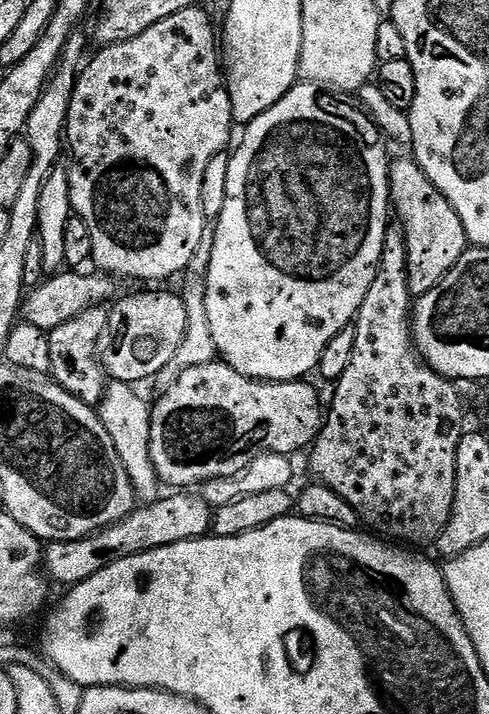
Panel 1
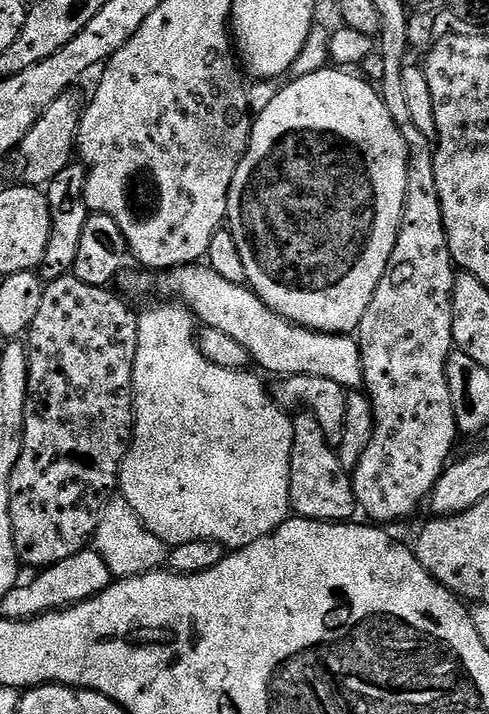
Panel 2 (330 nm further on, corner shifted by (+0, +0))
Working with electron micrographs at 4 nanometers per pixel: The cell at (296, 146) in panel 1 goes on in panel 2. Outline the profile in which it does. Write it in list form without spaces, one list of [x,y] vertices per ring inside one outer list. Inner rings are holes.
[[[329,66],[314,74],[289,79],[289,84],[277,91],[274,102],[270,102],[270,106],[266,106],[266,110],[262,110],[253,119],[252,141],[248,143],[246,154],[232,179],[226,217],[227,227],[231,228],[234,234],[234,242],[238,242],[238,251],[242,253],[242,262],[246,265],[247,287],[282,318],[315,332],[337,334],[352,334],[359,329],[362,314],[366,314],[366,306],[370,306],[370,298],[374,298],[374,290],[378,290],[378,282],[382,282],[386,274],[394,242],[400,233],[408,165],[407,145],[394,118],[390,118],[390,110],[386,110],[379,91],[369,81],[359,75],[351,76],[348,72],[351,71]]]

